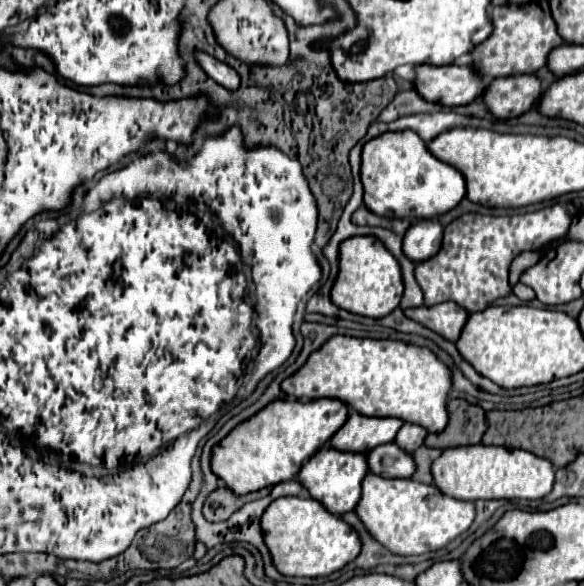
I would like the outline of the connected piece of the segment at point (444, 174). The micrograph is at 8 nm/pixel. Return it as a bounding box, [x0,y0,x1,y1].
[361,131,465,219]

